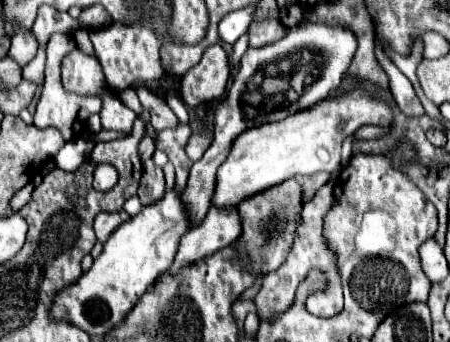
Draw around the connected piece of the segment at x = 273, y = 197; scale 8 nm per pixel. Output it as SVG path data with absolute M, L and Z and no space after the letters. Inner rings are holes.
M291 179L283 181L263 193L257 193L255 197L243 201L239 209L243 233L237 237L237 241L231 245L235 251L235 257L247 265L253 273L265 275L271 271L277 271L283 261L287 259L291 245L295 241L297 227L301 223L301 209L303 209L303 187Z

